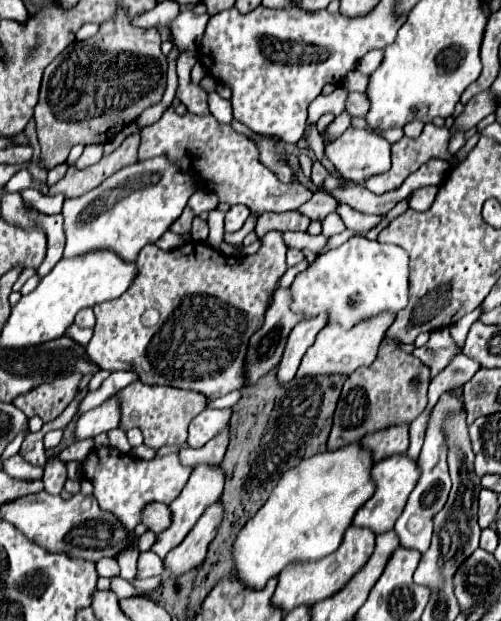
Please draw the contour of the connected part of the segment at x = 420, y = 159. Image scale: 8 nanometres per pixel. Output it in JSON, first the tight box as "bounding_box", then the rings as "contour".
{"bounding_box":[364,124,454,194],"contour":[[[426,124],[424,130],[422,130],[422,134],[420,134],[418,138],[406,138],[406,136],[404,136],[402,140],[394,142],[394,144],[392,144],[392,168],[390,168],[388,172],[384,172],[384,174],[370,176],[370,178],[364,182],[364,186],[366,186],[370,192],[374,192],[374,194],[386,194],[386,192],[390,192],[390,190],[400,188],[402,182],[404,182],[412,172],[416,172],[422,164],[426,164],[426,162],[432,160],[432,158],[440,158],[440,160],[446,160],[446,162],[450,164],[454,156],[448,152],[448,142],[450,142],[450,130],[438,128],[438,126],[434,126],[434,124]]]}

